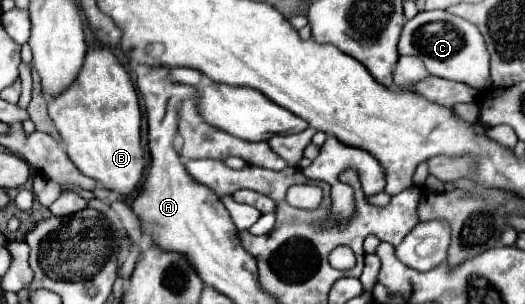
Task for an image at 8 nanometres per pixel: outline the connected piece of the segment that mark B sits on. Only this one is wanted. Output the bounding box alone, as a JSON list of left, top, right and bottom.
[49,44,143,194]

